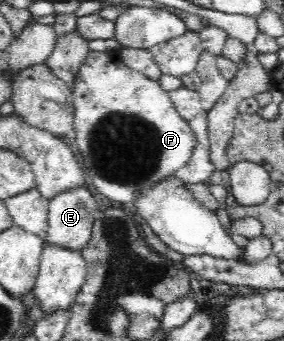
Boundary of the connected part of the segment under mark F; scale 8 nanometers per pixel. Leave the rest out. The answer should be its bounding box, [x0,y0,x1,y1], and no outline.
[73,51,196,201]

